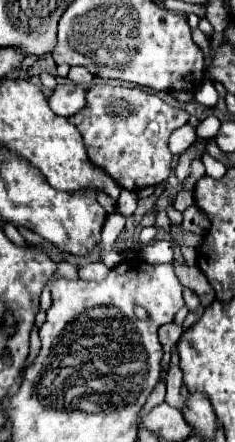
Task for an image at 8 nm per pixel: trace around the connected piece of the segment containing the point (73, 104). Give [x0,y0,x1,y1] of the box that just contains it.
[49,83,87,117]

